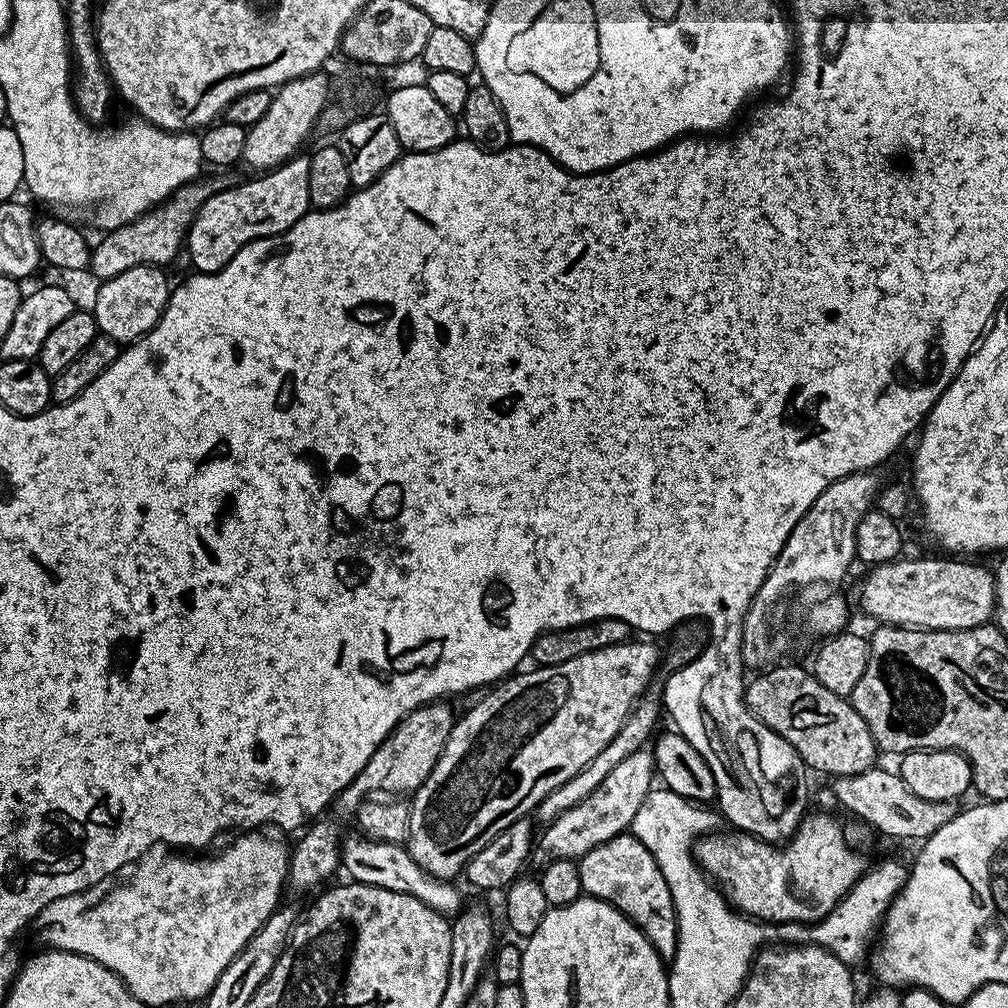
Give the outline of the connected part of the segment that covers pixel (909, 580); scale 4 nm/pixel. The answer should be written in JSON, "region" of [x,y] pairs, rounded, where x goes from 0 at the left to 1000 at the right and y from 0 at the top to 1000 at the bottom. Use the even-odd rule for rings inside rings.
{"region":[[[917,552],[914,556],[897,556],[890,554],[881,560],[871,560],[864,564],[865,567],[853,579],[853,603],[861,611],[866,611],[873,619],[890,619],[893,623],[922,623],[923,625],[958,625],[969,623],[981,618],[988,605],[988,573],[983,566],[980,567],[972,560],[963,560],[960,554],[937,554],[940,556],[928,556],[925,552]]]}

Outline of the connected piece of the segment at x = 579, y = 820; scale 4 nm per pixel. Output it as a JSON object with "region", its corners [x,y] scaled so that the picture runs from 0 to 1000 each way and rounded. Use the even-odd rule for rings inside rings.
{"region":[[[636,744],[625,748],[625,752],[620,752],[618,756],[613,756],[613,760],[609,760],[609,764],[605,764],[605,768],[601,768],[601,772],[597,772],[597,780],[593,780],[593,784],[589,784],[587,788],[577,792],[577,796],[573,796],[573,800],[565,800],[565,804],[562,804],[562,808],[558,808],[549,817],[543,818],[539,822],[540,826],[537,829],[535,826],[530,837],[530,853],[532,849],[533,858],[539,859],[548,853],[574,854],[575,850],[585,843],[589,843],[589,839],[597,839],[597,835],[605,835],[605,831],[620,828],[627,820],[629,808],[633,808],[633,800],[637,800],[643,787],[648,785],[647,770],[649,774],[649,753],[646,745]]]}

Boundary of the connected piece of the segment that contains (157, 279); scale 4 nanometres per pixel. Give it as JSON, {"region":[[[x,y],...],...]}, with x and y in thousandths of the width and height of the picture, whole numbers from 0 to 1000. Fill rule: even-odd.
{"region":[[[142,262],[141,264],[133,264],[133,268],[124,268],[122,272],[102,279],[98,283],[99,287],[95,290],[95,303],[90,303],[89,306],[91,313],[95,314],[98,332],[113,335],[115,340],[120,343],[133,341],[143,334],[158,319],[164,304],[167,303],[169,281],[167,282],[167,274],[163,270],[166,269],[162,265],[154,262]]]}

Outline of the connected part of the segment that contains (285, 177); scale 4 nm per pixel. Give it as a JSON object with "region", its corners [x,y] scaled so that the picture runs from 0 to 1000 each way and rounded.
{"region":[[[295,153],[277,167],[255,175],[258,175],[255,179],[246,179],[235,187],[219,186],[194,209],[192,220],[187,226],[185,254],[187,250],[195,271],[220,269],[240,244],[265,234],[281,235],[292,220],[308,209],[308,161],[305,154]]]}

